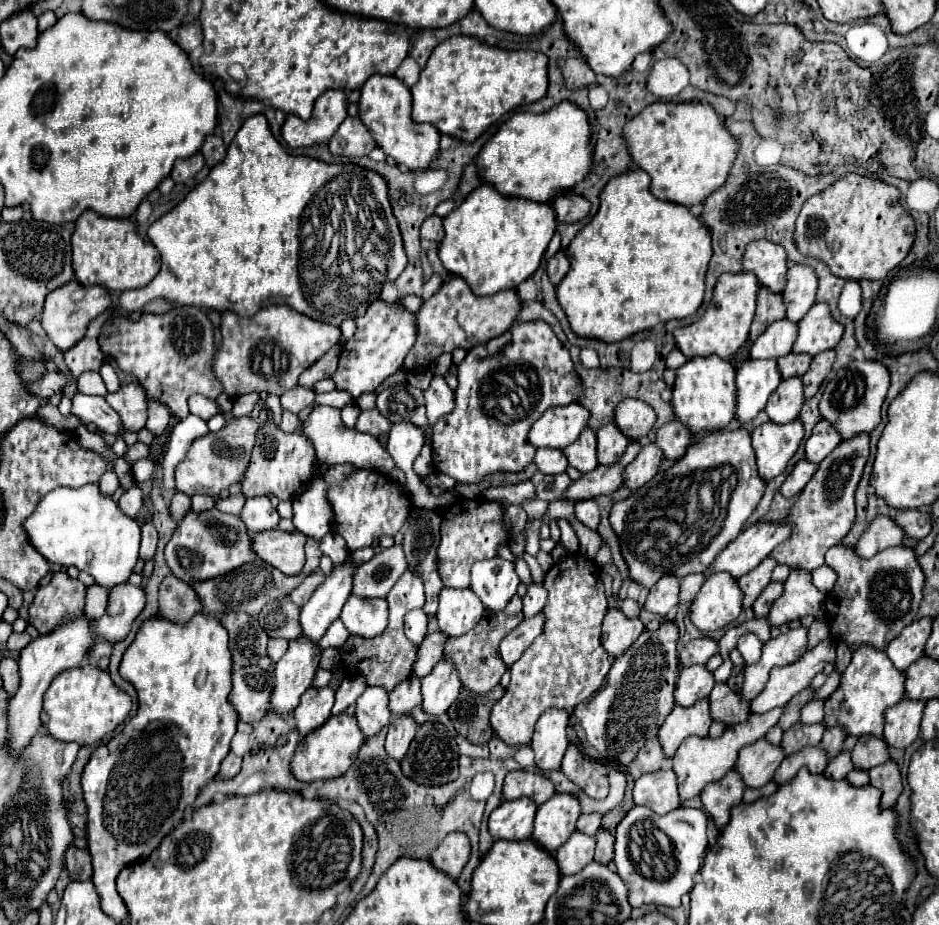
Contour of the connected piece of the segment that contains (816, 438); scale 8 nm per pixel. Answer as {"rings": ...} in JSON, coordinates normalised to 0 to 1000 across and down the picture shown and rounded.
{"rings":[[[879,452],[870,456],[864,474],[857,478],[857,495],[862,499],[872,502],[879,493],[887,489],[887,484],[896,478],[894,469],[889,469],[889,461],[885,461]]]}

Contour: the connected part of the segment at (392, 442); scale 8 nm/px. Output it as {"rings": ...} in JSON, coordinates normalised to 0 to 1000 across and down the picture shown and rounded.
{"rings":[[[440,456],[419,458],[414,467],[412,489],[421,497],[421,504],[431,510],[431,515],[440,510],[440,499],[450,484],[450,474],[450,465]]]}

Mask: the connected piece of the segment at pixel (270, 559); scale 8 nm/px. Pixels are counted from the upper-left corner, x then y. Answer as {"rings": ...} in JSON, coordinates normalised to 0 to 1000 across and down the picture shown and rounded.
{"rings":[[[284,573],[267,579],[267,584],[269,595],[278,605],[293,612],[297,618],[306,623],[321,621],[325,612],[325,597],[323,597],[327,586],[325,577]]]}

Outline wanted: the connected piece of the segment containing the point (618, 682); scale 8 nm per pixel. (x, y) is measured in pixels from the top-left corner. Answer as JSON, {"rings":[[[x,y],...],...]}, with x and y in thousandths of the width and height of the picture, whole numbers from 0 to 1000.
{"rings":[[[717,670],[704,672],[702,681],[691,683],[685,681],[685,685],[672,696],[670,703],[666,703],[659,711],[653,714],[653,720],[636,750],[632,750],[627,757],[621,757],[612,763],[608,772],[608,785],[614,791],[617,804],[621,813],[642,826],[659,826],[670,828],[676,822],[676,815],[681,809],[691,802],[693,798],[700,798],[702,785],[712,774],[712,770],[719,763],[719,737],[723,729],[723,707],[721,707],[721,694],[723,694],[723,679]]]}

